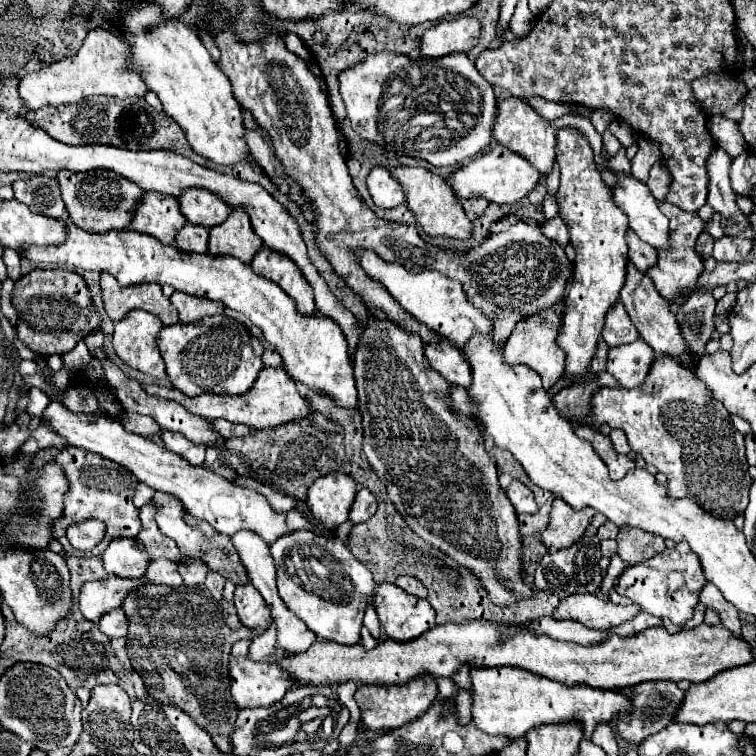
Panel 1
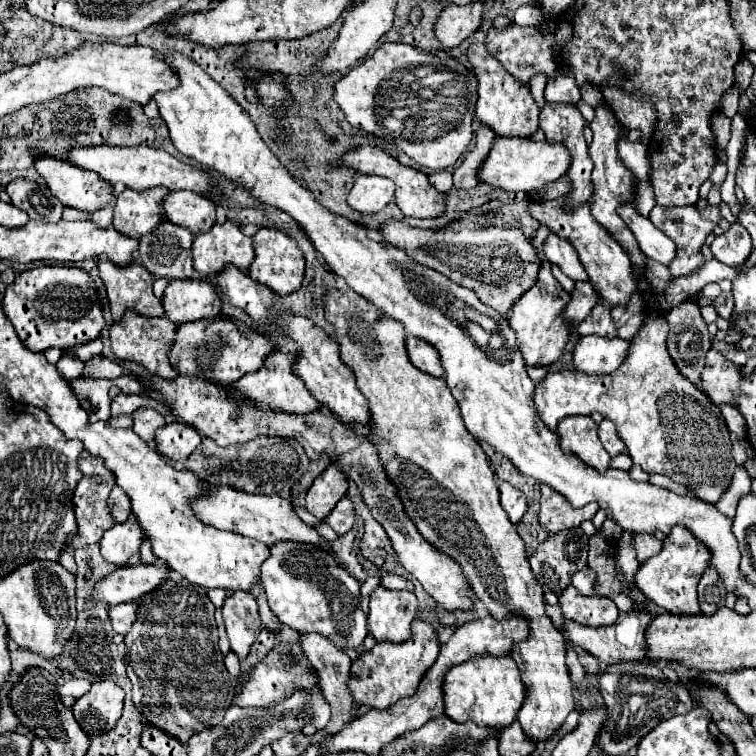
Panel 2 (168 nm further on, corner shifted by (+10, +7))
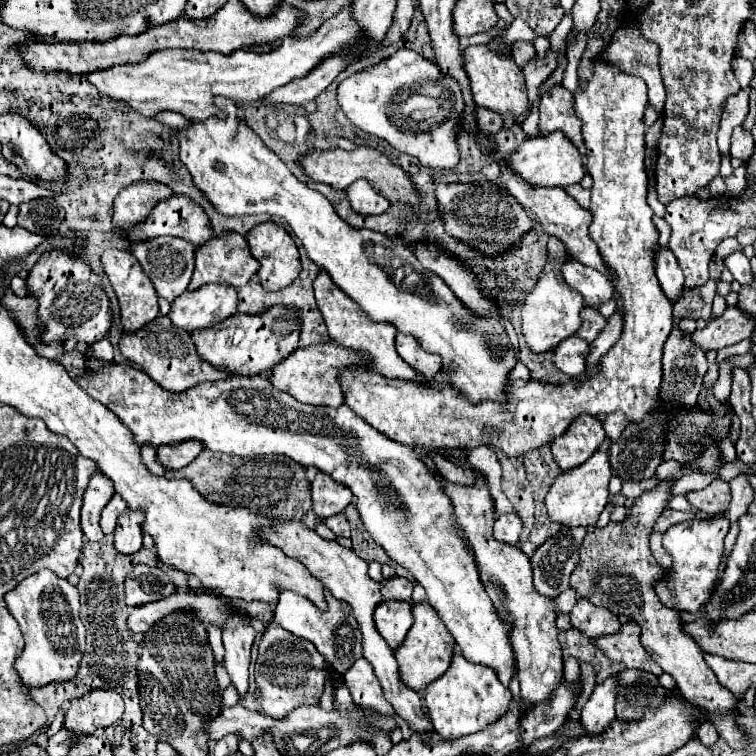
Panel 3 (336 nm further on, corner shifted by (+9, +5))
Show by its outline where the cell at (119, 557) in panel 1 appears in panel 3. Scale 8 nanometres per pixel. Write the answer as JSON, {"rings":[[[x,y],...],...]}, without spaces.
{"rings":[[[126,509],[116,523],[114,531],[114,545],[118,553],[130,555],[142,547],[142,523],[144,523],[144,511],[138,509]]]}

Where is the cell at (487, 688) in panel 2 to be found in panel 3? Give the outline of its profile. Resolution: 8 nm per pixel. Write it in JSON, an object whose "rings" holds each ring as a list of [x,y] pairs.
{"rings":[[[458,653],[452,657],[448,671],[436,681],[428,683],[424,689],[424,703],[430,711],[434,731],[442,739],[456,739],[486,729],[508,711],[510,701],[512,701],[510,689],[498,683],[498,677],[494,675],[494,671],[490,671],[490,667],[470,663],[462,659],[462,655]]]}

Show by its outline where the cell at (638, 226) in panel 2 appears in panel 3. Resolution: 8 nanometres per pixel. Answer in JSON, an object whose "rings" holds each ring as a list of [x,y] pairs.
{"rings":[[[658,249],[656,255],[656,275],[660,281],[660,287],[664,291],[664,295],[676,303],[682,297],[684,291],[684,273],[678,265],[678,261],[674,259],[674,253],[668,249]]]}

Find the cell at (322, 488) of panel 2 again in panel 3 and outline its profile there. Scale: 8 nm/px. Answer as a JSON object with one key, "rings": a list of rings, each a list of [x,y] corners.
{"rings":[[[318,471],[312,481],[312,501],[316,515],[320,519],[326,519],[336,513],[342,513],[346,505],[352,501],[352,493],[340,483],[334,483],[330,475]]]}

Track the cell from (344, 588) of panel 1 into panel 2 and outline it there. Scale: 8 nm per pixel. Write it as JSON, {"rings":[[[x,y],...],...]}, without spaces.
{"rings":[[[279,541],[269,549],[271,555],[261,567],[261,583],[275,617],[299,633],[321,633],[341,645],[341,649],[355,649],[367,635],[367,617],[361,611],[359,581],[347,567],[317,545]]]}

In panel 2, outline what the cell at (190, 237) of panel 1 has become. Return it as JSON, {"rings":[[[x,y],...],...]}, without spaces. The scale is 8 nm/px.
{"rings":[[[163,221],[153,233],[141,237],[139,243],[139,263],[149,273],[167,279],[193,277],[193,233],[187,227]]]}

